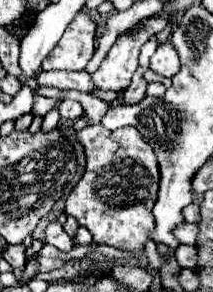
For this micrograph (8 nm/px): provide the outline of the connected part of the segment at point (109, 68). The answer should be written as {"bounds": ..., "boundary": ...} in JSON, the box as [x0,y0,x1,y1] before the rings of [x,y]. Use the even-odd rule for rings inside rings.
{"bounds":[92,16,168,92],"boundary":[[[166,16],[150,17],[150,20],[146,20],[146,24],[144,24],[144,28],[140,32],[122,34],[114,42],[114,46],[110,48],[106,58],[102,60],[100,68],[92,74],[92,82],[96,84],[96,88],[114,90],[114,92],[126,90],[130,80],[132,80],[132,74],[138,68],[140,46],[150,36],[164,30],[168,26],[168,20]]]}

